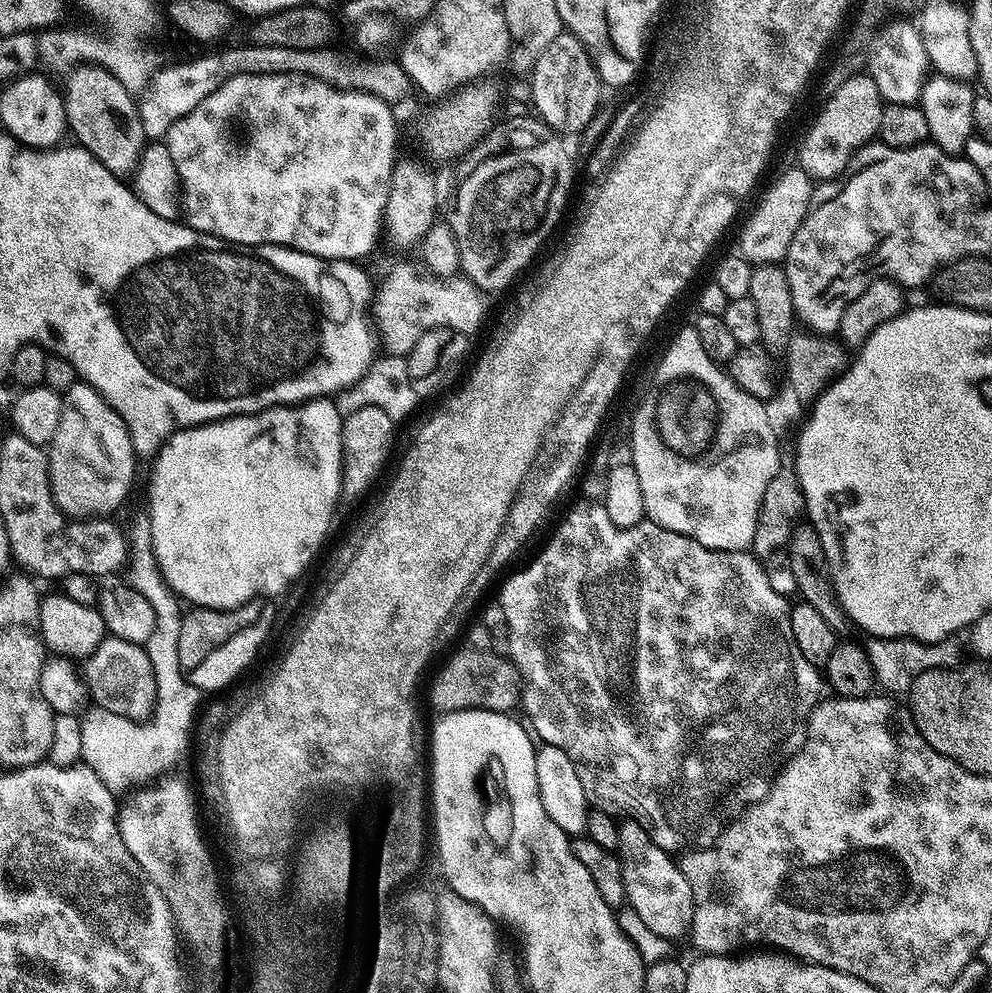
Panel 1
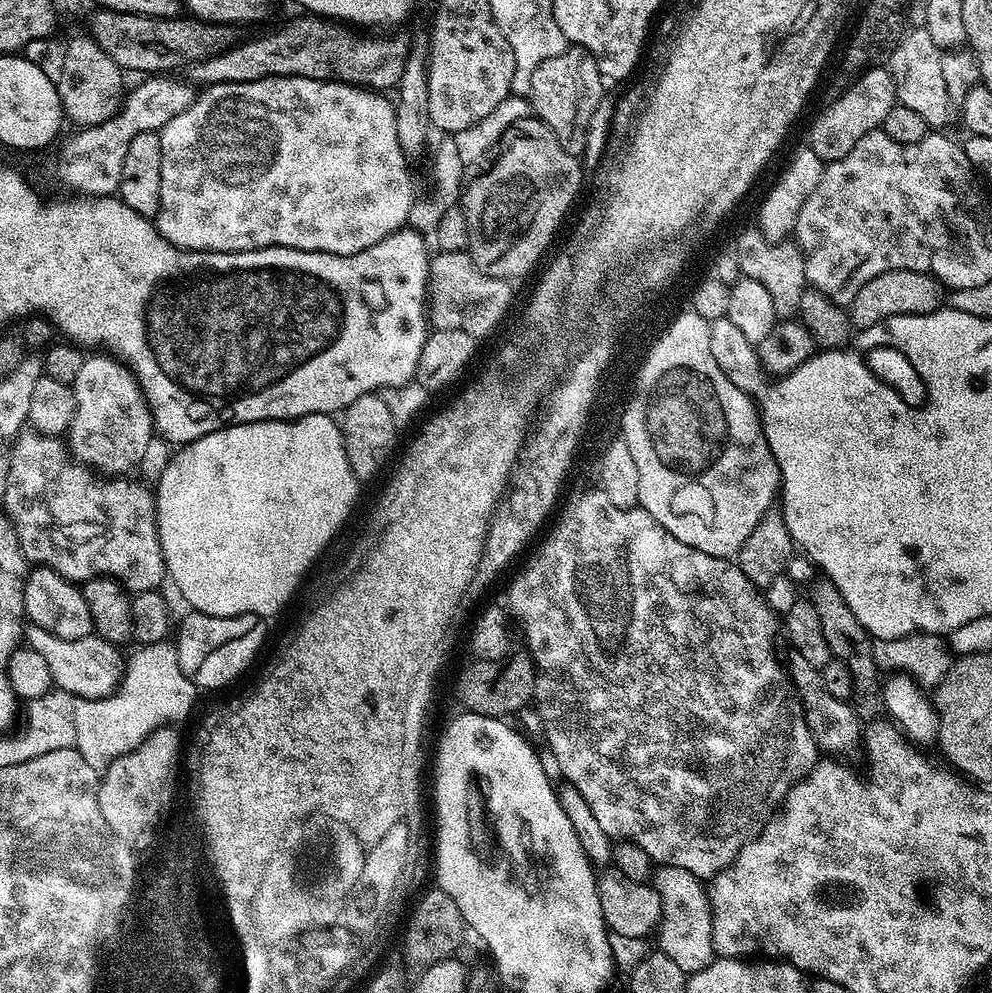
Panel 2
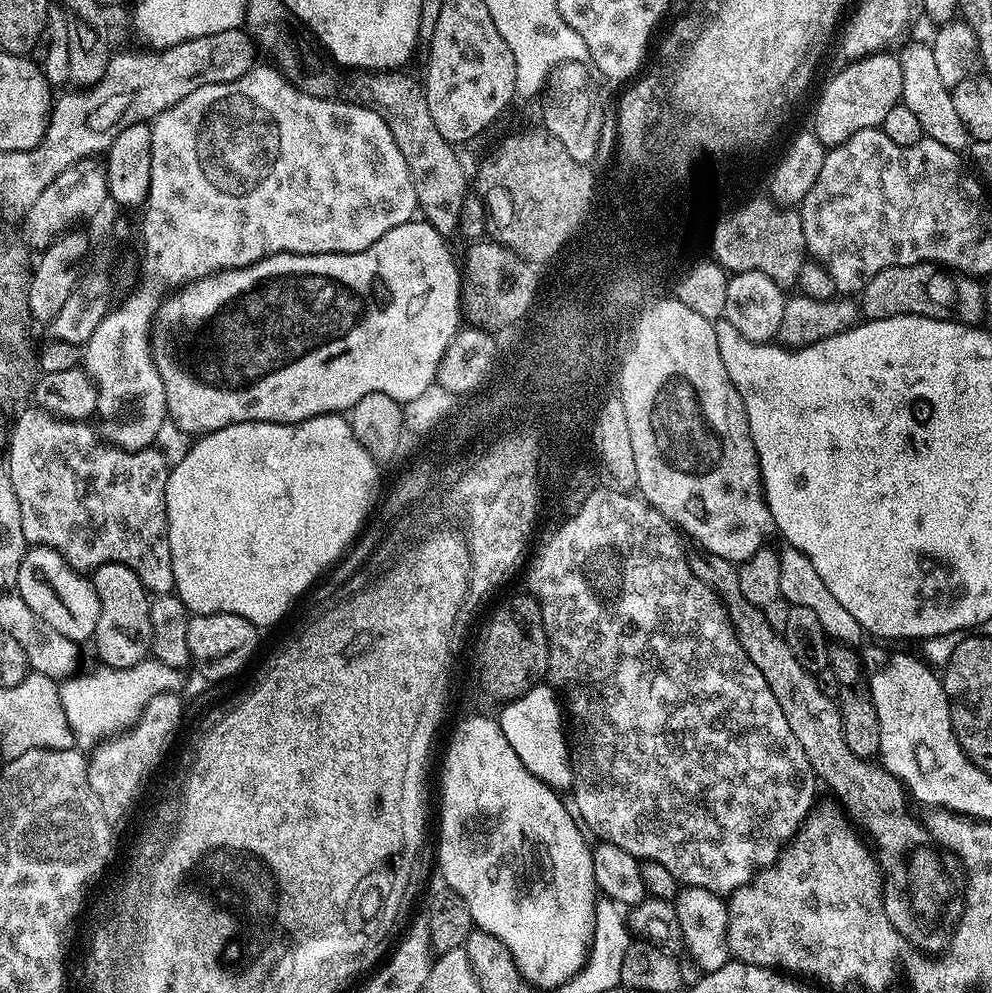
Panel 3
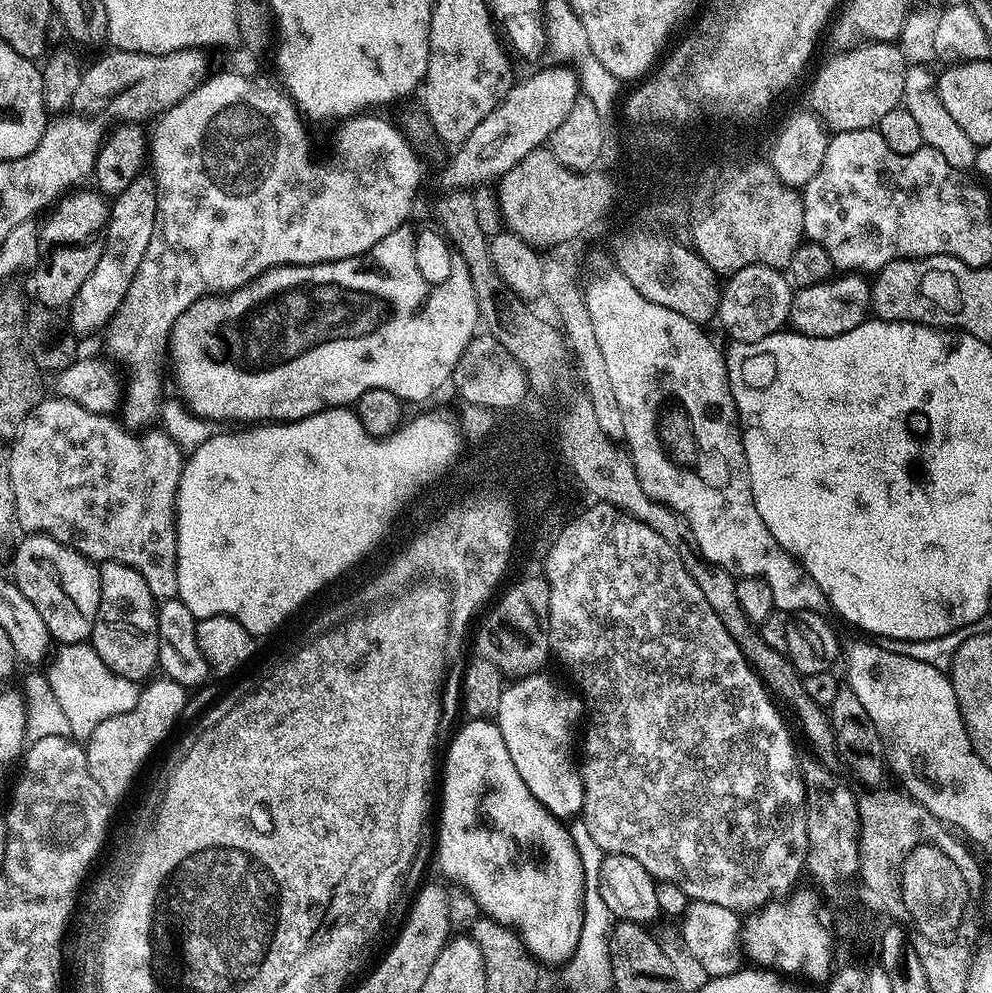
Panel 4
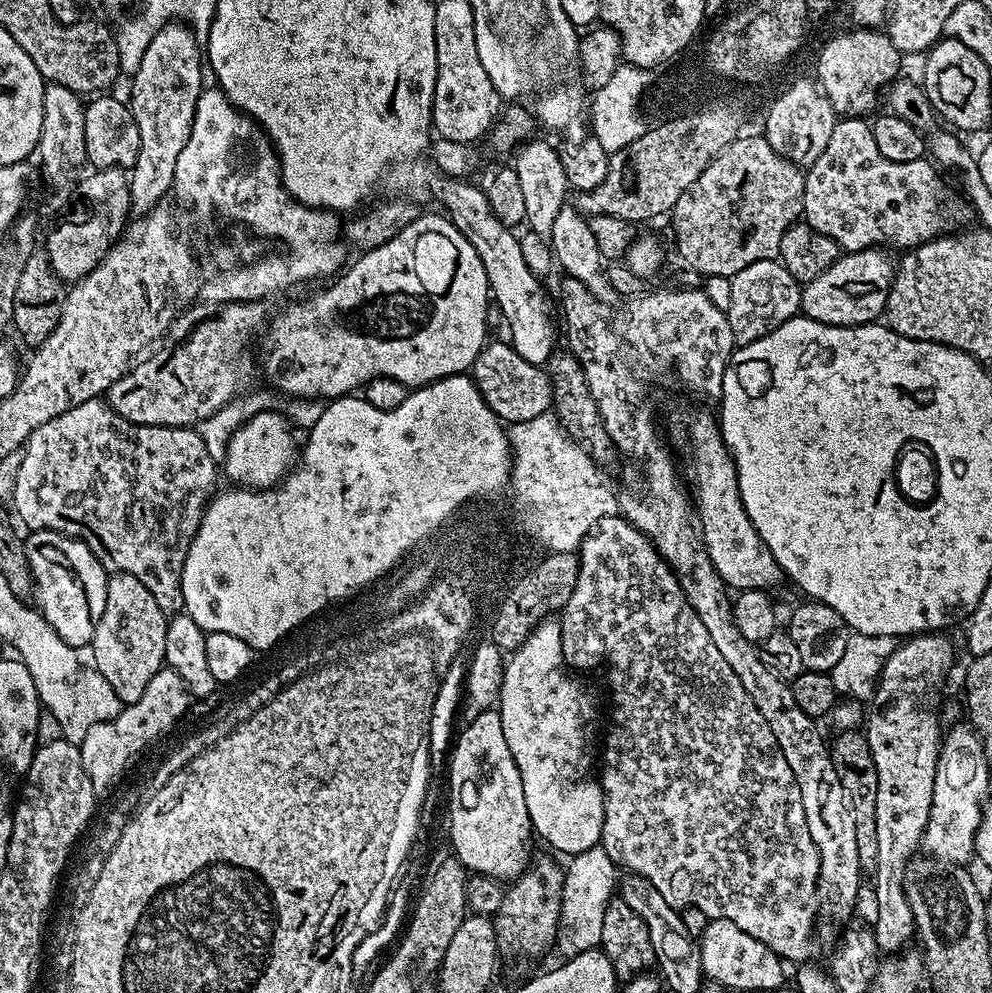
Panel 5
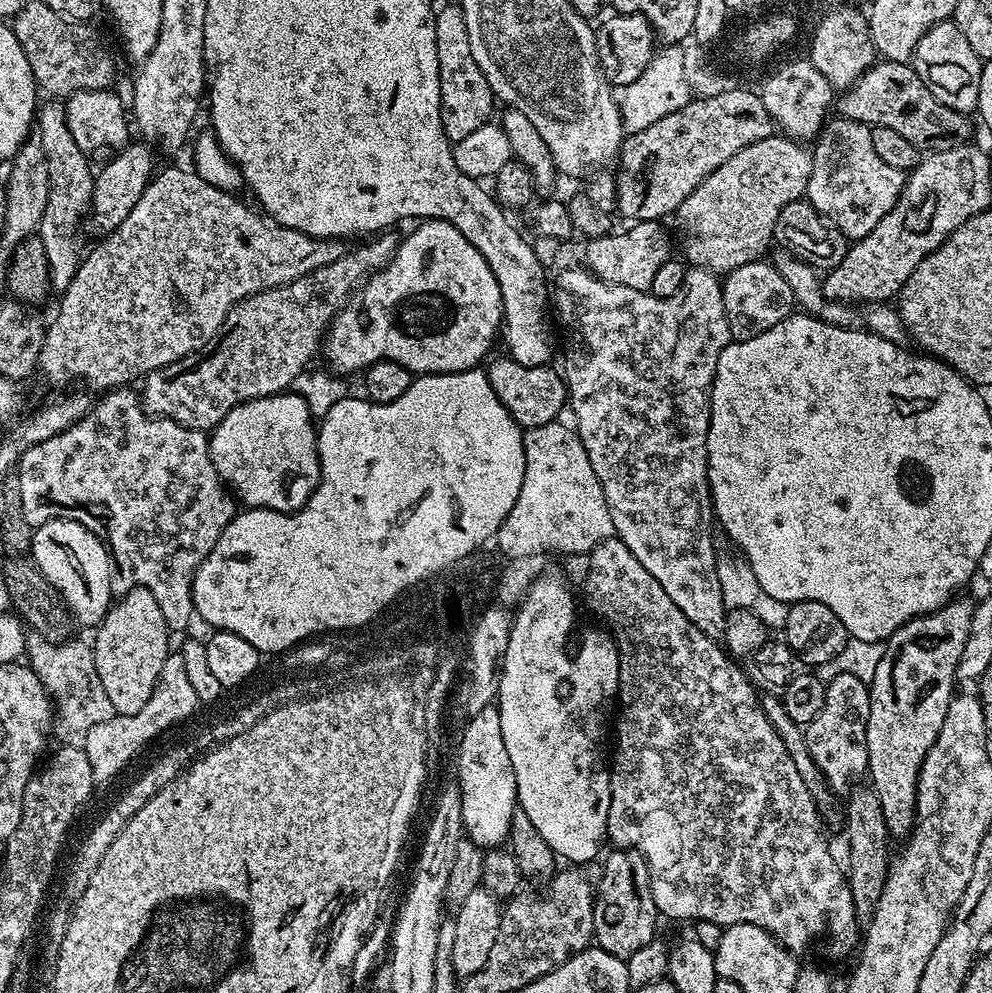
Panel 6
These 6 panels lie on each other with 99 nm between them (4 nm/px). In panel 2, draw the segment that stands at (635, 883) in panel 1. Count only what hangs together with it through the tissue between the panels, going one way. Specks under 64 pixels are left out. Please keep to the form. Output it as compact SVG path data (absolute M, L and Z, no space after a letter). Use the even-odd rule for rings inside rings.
M666 864L655 869L654 887L661 896L659 951L689 974L710 966L716 951L712 941L712 907L705 881L690 874L690 870Z

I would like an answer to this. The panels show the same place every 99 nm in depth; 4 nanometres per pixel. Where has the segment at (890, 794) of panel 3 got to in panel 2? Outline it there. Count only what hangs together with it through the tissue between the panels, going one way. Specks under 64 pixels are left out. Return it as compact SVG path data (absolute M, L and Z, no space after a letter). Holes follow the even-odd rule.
M792 652L789 657L788 664L786 660L786 672L790 677L791 687L804 710L804 721L817 749L821 753L831 754L836 758L843 757L843 752L854 751L862 738L862 722L856 715L855 707L849 701L839 700L834 698L834 694L829 694L820 677L820 669L810 666L810 662L802 658L802 654Z

